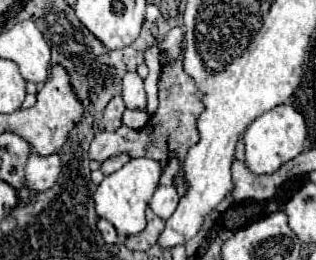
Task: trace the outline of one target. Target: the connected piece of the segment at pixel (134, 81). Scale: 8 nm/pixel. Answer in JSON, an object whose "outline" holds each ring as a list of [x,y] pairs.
{"outline":[[[127,72],[123,78],[123,102],[125,102],[125,108],[129,108],[129,110],[147,108],[143,80],[139,78],[137,72]]]}

